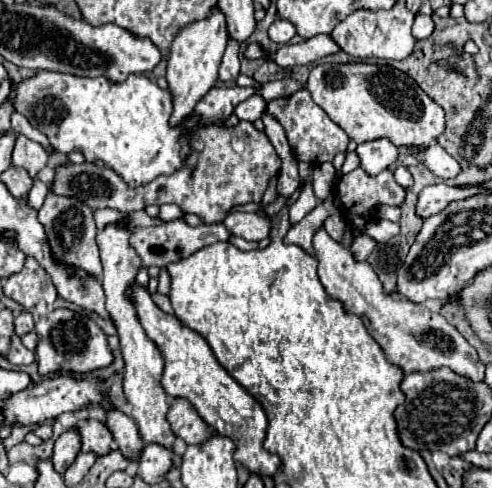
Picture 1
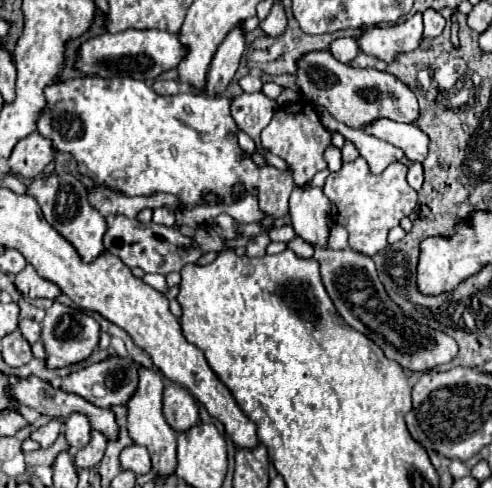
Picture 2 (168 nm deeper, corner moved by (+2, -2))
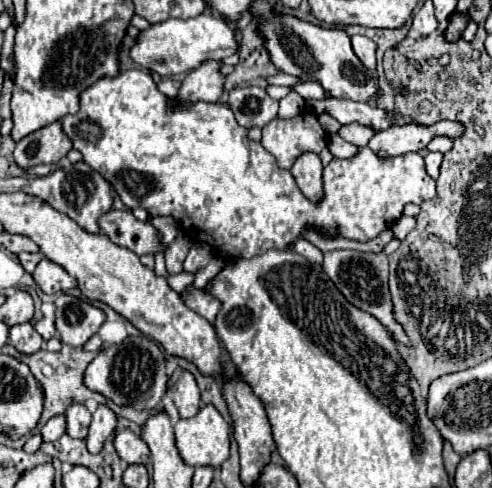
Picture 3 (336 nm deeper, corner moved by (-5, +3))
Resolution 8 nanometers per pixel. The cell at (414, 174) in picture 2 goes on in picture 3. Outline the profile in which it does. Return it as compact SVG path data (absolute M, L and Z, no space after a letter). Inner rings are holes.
M429 152L425 156L425 166L427 166L427 174L431 178L437 178L439 176L439 166L443 162L443 154L441 152Z

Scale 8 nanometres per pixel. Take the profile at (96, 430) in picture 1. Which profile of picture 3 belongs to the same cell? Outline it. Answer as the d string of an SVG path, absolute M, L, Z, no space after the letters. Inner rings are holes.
M85 404L81 406L69 406L65 410L65 418L67 418L67 434L71 438L85 438L87 436L87 428L91 424L91 412L85 408Z

